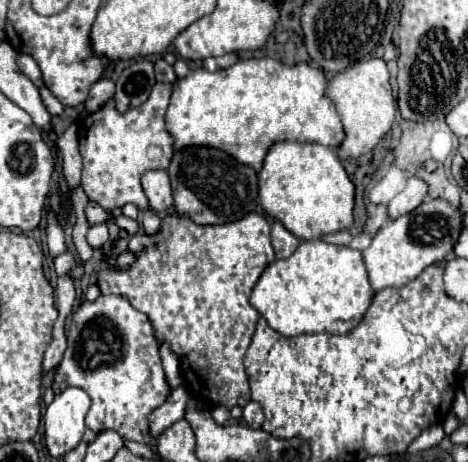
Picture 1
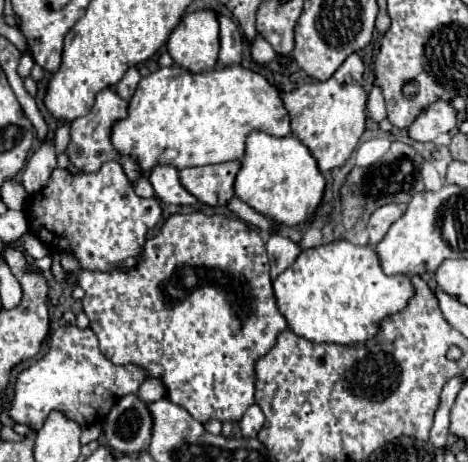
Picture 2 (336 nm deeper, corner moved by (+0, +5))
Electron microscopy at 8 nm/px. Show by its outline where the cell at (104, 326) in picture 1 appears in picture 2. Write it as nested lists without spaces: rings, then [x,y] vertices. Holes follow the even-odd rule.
[[[66,325],[52,333],[48,353],[18,375],[16,395],[8,413],[16,423],[26,423],[34,429],[42,427],[42,421],[50,409],[62,409],[62,413],[78,421],[78,425],[102,423],[116,401],[138,391],[146,375],[148,373],[134,363],[114,365],[108,361],[102,355],[98,337],[90,327],[78,329],[76,325]]]

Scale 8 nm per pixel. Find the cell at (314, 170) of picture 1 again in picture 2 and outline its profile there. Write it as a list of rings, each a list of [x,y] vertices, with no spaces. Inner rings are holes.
[[[252,131],[248,135],[234,193],[254,211],[270,217],[276,223],[298,225],[314,215],[324,197],[324,189],[326,179],[318,169],[316,159],[296,135],[272,137],[264,131]]]

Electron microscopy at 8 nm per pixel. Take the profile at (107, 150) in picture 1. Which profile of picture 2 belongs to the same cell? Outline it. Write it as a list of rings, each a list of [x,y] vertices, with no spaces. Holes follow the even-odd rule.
[[[104,89],[104,91],[100,91],[100,93],[96,95],[96,103],[94,103],[94,107],[90,109],[90,113],[84,115],[84,117],[74,119],[74,121],[70,123],[70,135],[72,135],[72,139],[70,139],[70,145],[68,145],[68,149],[66,149],[66,155],[70,157],[72,165],[74,165],[78,171],[82,171],[82,173],[94,173],[94,171],[98,171],[106,161],[118,161],[118,163],[122,165],[126,177],[128,177],[130,183],[134,185],[134,183],[144,175],[144,171],[140,169],[140,165],[138,165],[132,157],[120,155],[120,153],[114,149],[112,141],[110,141],[114,123],[118,123],[118,121],[122,121],[122,119],[126,119],[126,117],[128,117],[128,103],[126,103],[114,89]]]

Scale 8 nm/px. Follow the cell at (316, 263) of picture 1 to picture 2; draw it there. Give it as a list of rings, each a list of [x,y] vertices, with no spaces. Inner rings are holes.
[[[365,232],[358,235],[357,244],[340,239],[314,249],[304,249],[298,255],[298,259],[274,279],[272,287],[276,295],[276,305],[284,315],[284,319],[288,321],[288,327],[292,327],[292,331],[298,337],[304,337],[312,343],[340,343],[340,345],[364,343],[376,335],[378,325],[384,317],[404,309],[408,299],[414,295],[414,287],[406,275],[388,277],[382,273],[374,247],[367,245],[368,235]]]

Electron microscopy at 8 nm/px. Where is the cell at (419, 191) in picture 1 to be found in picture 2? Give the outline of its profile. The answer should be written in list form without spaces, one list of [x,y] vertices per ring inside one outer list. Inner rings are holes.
[[[388,203],[388,205],[378,207],[378,209],[372,213],[372,217],[370,217],[368,225],[366,225],[366,229],[368,229],[368,233],[370,233],[370,245],[376,245],[378,241],[382,241],[382,237],[384,237],[386,231],[390,229],[390,225],[392,225],[400,215],[402,215],[402,211],[400,211],[400,207],[398,207],[396,203]]]

